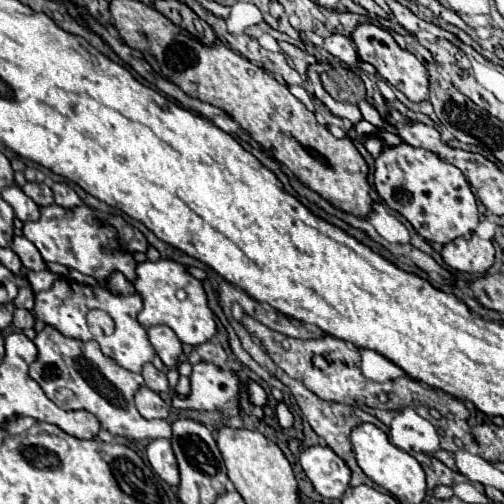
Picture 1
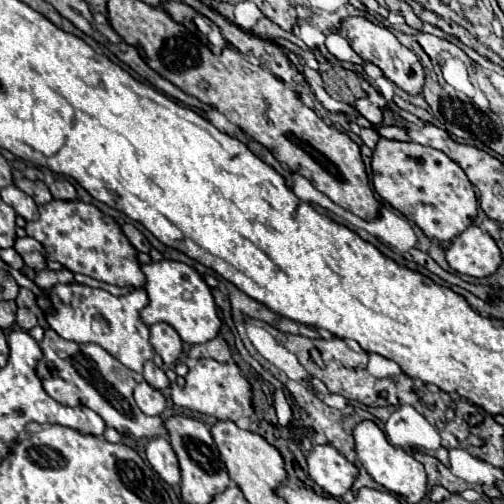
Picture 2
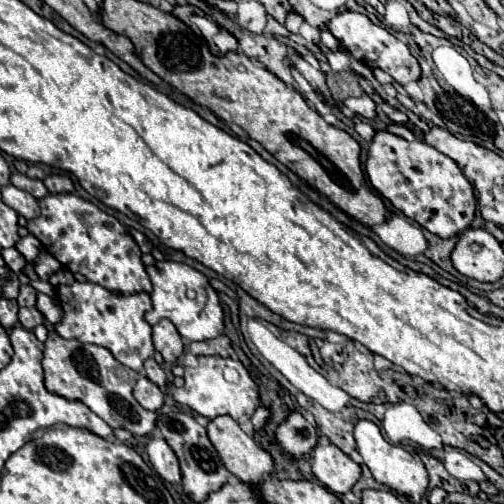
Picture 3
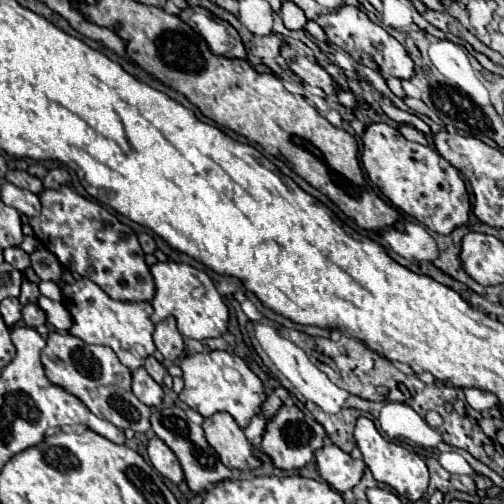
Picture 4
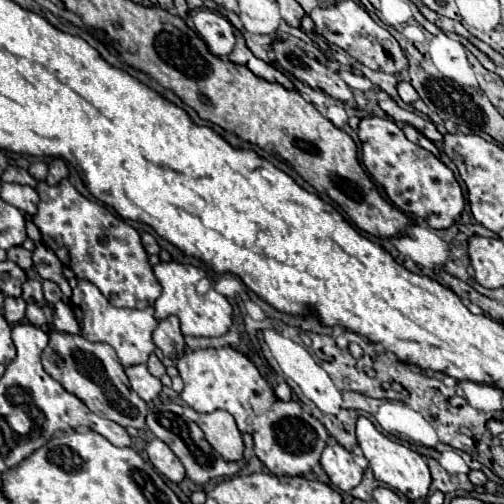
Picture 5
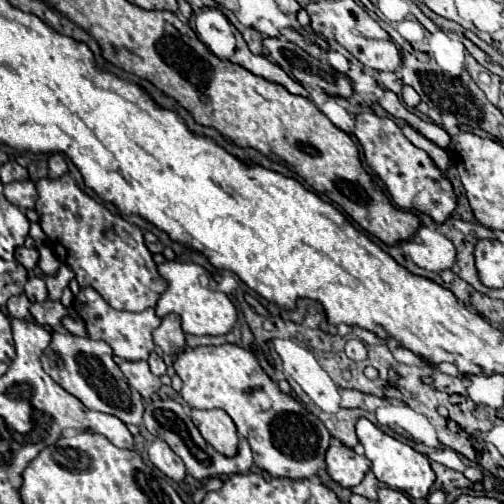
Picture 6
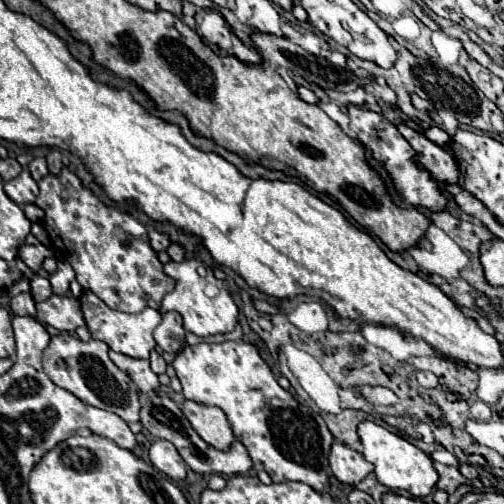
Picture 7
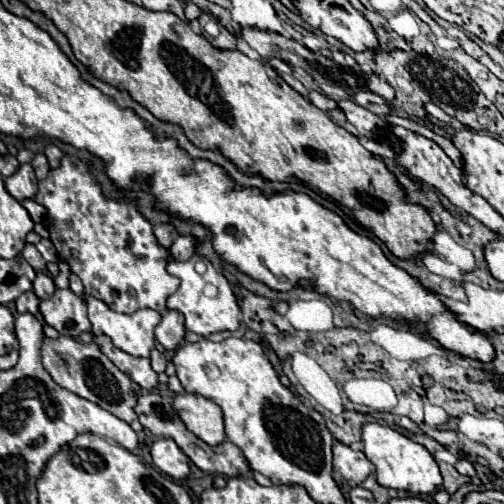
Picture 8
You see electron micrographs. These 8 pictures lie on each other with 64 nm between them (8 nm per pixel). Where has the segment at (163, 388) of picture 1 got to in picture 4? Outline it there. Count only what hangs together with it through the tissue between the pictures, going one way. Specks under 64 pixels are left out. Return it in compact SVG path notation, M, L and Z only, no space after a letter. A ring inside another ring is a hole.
M148 356L146 358L146 364L144 364L144 368L146 368L146 372L158 382L158 384L162 384L162 378L164 378L164 374L166 374L166 370L162 368L162 364L154 358L154 356Z

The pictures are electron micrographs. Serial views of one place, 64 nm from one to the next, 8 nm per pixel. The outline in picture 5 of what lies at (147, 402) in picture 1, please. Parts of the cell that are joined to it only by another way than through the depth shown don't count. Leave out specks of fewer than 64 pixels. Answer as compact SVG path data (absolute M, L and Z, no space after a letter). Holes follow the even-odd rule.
M146 364L128 366L128 368L126 368L126 374L128 374L128 378L130 378L132 390L134 390L144 402L152 402L152 400L158 398L158 394L162 392L162 382L148 372Z

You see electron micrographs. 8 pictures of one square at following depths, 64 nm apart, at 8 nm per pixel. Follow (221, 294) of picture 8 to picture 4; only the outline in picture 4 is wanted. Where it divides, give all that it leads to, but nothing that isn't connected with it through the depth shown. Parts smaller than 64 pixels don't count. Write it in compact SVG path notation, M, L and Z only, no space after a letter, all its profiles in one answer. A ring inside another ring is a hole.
M158 262L154 266L150 266L150 272L154 276L154 286L156 286L156 294L152 298L152 306L154 312L150 316L150 320L156 324L168 316L176 318L178 330L182 336L186 338L194 338L194 340L206 340L206 338L216 338L222 336L228 328L228 308L222 300L222 296L218 294L214 282L208 278L206 272L196 270L188 264L178 264L178 262ZM202 286L206 292L202 298L192 298L192 290Z

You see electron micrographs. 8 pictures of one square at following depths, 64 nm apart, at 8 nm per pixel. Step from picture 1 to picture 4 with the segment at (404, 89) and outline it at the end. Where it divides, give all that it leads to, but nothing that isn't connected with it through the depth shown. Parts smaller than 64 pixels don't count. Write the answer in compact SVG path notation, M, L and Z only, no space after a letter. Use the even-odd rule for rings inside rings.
M342 6L332 14L320 16L316 22L324 28L330 42L342 48L344 52L348 52L356 62L374 68L384 76L396 76L400 80L410 80L414 76L414 62L408 56L406 48L394 36L390 36L382 26L370 22L370 18L356 6Z

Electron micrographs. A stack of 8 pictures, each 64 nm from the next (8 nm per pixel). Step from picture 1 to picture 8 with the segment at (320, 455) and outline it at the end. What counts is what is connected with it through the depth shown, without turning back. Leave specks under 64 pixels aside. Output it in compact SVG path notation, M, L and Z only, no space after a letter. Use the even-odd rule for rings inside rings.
M334 442L332 452L334 452L332 462L334 472L338 472L352 486L360 486L366 480L366 476L374 472L374 464L362 452L356 452L342 442Z

